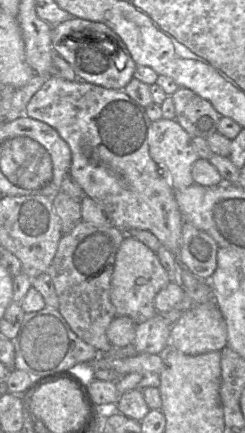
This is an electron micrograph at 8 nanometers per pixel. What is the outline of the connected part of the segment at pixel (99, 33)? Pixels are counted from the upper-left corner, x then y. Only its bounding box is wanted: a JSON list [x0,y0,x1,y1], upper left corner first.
[51,17,136,90]

